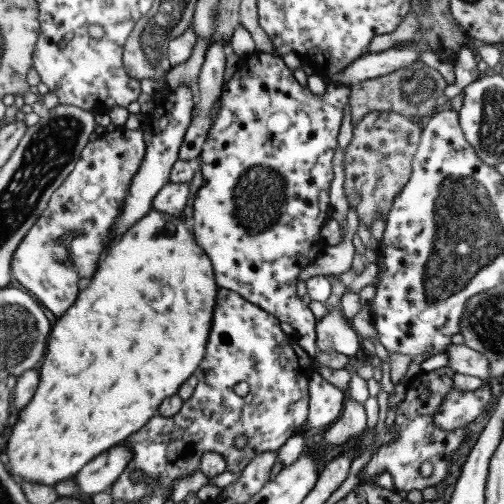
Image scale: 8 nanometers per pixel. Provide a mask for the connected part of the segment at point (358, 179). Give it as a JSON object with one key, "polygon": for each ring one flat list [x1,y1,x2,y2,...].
{"polygon":[[372,111,355,124,353,137,343,158,343,170,345,174,344,192,348,200,349,208,358,215,360,224,365,224,368,229,376,218,384,218,388,221,390,208,394,198,400,194,400,190,406,186,410,174,412,174,412,160,420,146,420,136,423,128,412,118,398,114,396,111]]}

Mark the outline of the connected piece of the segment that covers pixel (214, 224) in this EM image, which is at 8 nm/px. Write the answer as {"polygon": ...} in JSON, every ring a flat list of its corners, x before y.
{"polygon":[[260,51,256,56,258,64,254,64,252,72,236,72,234,78,228,80,228,84,222,89,220,96,220,106,217,112,217,118,213,126,207,134,207,139,204,141,202,152,200,152,200,168,203,174,203,185,200,186,195,193,194,203,192,204,192,236,195,238,198,246,208,254,212,266,214,268,216,284,219,288,232,290,247,299,248,302,255,304,266,312,275,316,280,323,292,325,295,335,298,339,297,348,308,352,314,356,317,351,315,327,317,320,307,304,305,304,297,294,296,283,300,271,313,263,319,256,323,248,322,245,317,245,317,240,321,239,322,227,324,222,330,217,330,183,334,177,333,156,337,148,337,136,340,132,340,126,344,115,344,107,349,104,351,89,342,84,330,82,326,86,326,91,323,95,314,95,306,86,302,86,293,75,293,70,288,68,287,64,282,60,282,57,276,54]]}

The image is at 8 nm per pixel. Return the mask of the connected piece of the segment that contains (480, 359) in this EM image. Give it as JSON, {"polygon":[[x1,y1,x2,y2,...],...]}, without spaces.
{"polygon":[[450,344,445,350,449,355,449,368,460,374,468,374,468,376,476,376,483,381,490,378,490,362,476,350,464,345]]}

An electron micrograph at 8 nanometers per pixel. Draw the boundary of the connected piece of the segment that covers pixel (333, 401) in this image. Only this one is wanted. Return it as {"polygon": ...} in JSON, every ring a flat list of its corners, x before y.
{"polygon":[[317,371,309,382,309,414,303,429,324,427,336,420,345,404,345,395,340,388,332,386]]}

